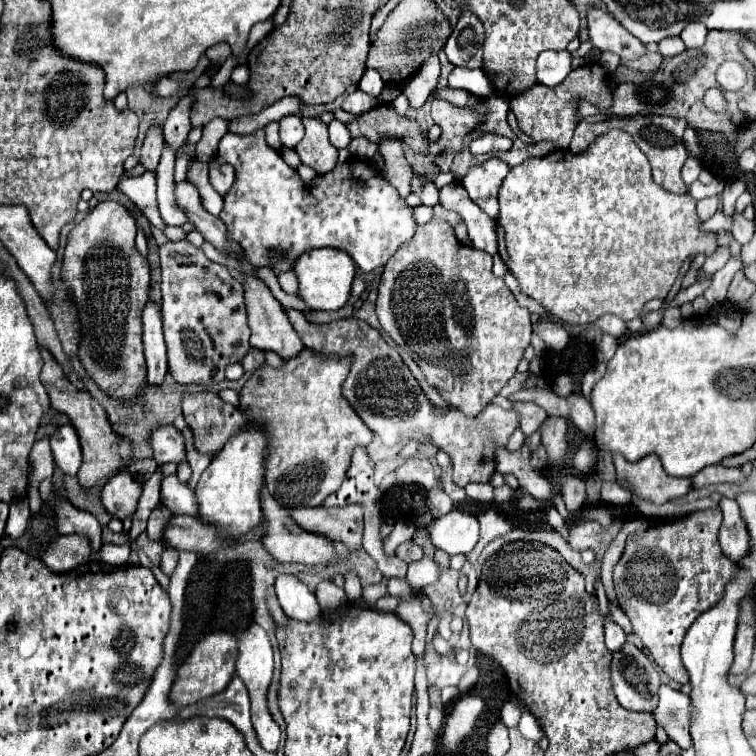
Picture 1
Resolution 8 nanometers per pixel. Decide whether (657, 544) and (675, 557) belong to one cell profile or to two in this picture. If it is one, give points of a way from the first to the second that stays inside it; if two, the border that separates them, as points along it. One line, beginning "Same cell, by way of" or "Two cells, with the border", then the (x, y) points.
Same cell, by way of (668, 549)

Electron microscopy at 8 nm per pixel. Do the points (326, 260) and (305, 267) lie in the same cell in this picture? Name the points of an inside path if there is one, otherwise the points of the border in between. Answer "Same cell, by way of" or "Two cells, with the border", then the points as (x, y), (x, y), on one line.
Same cell, by way of (315, 264)

